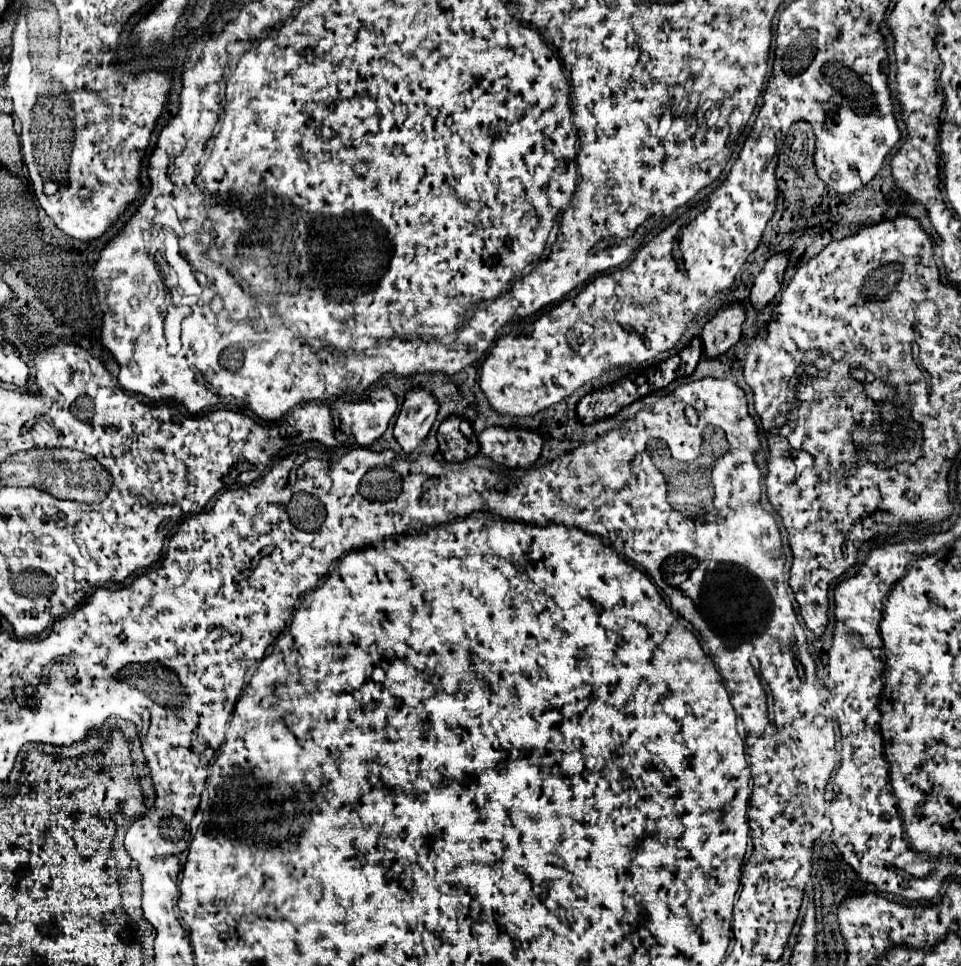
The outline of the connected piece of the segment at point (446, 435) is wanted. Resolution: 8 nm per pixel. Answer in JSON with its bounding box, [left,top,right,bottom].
[437,415,479,463]

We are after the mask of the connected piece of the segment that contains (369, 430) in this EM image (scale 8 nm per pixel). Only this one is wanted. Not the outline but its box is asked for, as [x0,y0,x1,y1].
[335,387,397,447]

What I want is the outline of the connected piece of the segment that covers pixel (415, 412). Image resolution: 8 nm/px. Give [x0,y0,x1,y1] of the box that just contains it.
[393,387,439,453]

